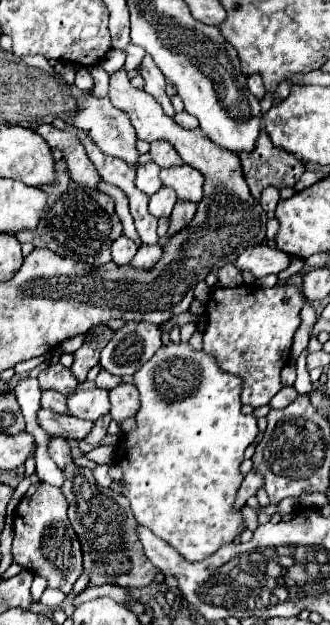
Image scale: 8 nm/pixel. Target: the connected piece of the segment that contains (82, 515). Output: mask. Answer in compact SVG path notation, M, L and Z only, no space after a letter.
M50 436L48 450L50 450L50 458L66 474L62 492L70 502L68 518L82 544L84 570L90 574L90 586L100 586L100 584L126 584L132 588L150 586L158 570L144 556L142 544L138 544L138 536L136 536L138 522L130 510L128 498L124 498L122 494L110 488L98 486L92 470L78 468L72 462L70 444L64 438Z

